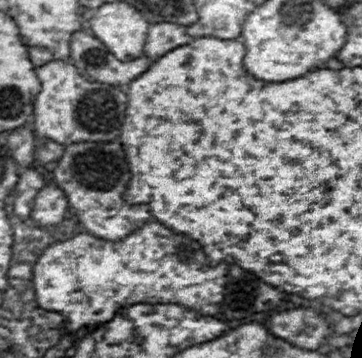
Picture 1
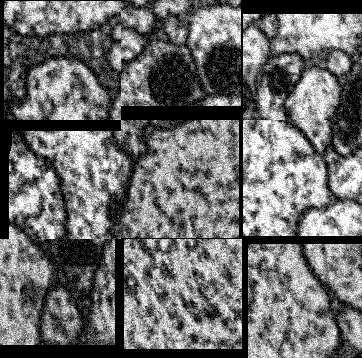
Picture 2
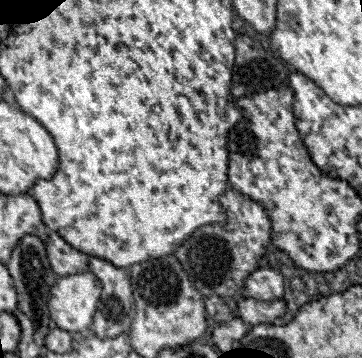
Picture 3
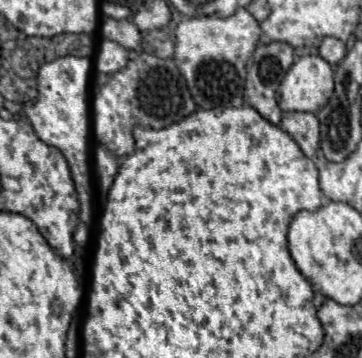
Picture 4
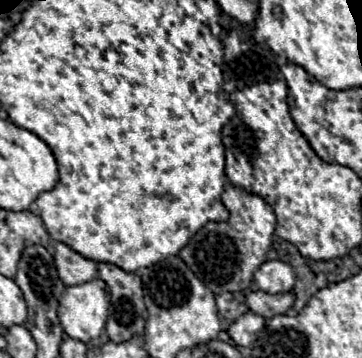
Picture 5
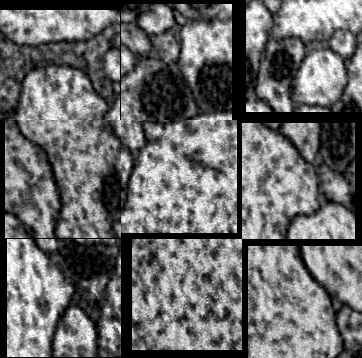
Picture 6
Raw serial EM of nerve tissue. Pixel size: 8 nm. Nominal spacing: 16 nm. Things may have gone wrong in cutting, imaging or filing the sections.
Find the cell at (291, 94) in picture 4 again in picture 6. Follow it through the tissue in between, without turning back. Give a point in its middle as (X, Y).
(321, 80)

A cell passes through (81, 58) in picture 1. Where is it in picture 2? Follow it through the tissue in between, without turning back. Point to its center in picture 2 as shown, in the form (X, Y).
(278, 77)

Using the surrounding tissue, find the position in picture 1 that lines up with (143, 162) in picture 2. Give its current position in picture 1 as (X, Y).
(157, 210)

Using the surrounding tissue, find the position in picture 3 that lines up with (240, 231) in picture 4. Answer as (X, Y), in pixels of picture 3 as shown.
(103, 144)

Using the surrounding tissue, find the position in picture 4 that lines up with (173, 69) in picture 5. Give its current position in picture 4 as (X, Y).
(139, 285)

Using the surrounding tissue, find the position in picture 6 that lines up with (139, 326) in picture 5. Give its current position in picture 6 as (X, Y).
(271, 46)

